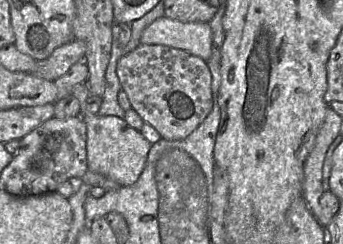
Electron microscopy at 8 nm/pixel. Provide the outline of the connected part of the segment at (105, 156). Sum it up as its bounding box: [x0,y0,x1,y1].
[72,83,151,187]

